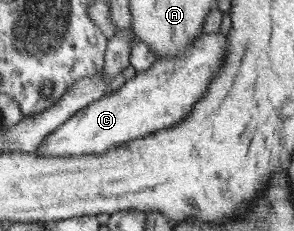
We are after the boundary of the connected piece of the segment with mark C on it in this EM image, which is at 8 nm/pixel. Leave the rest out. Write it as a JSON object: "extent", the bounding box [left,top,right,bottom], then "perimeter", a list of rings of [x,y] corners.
{"extent":[33,32,226,157],"perimeter":[[[219,32],[199,35],[175,59],[156,60],[146,71],[136,72],[110,95],[100,96],[74,112],[71,118],[43,138],[33,153],[41,157],[103,154],[125,142],[178,125],[202,97],[221,66],[225,42],[226,35]]]}

